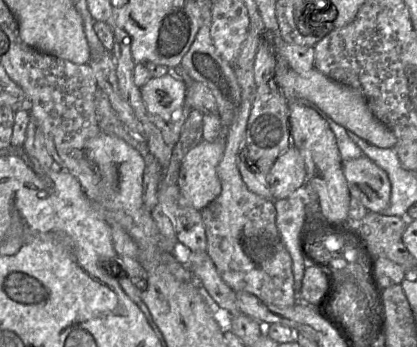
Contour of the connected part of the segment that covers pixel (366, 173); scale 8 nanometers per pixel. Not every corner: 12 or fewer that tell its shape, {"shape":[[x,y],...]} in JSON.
{"shape":[[366,156],[344,161],[350,195],[372,212],[391,198],[387,173]]}

